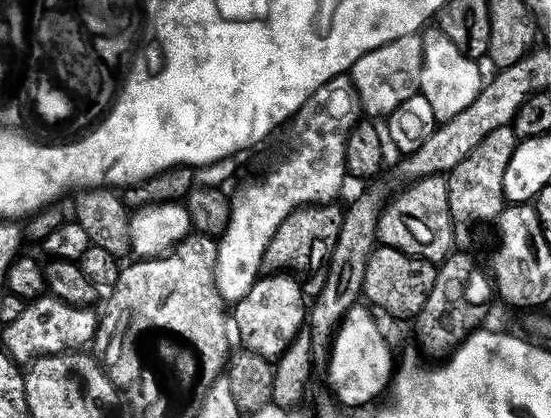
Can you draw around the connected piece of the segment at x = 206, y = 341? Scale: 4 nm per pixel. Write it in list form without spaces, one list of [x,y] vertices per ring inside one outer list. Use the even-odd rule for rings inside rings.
[[[191,234],[165,256],[157,260],[139,259],[131,268],[123,267],[120,274],[122,288],[130,288],[130,296],[134,296],[134,312],[138,312],[138,316],[146,316],[146,320],[154,320],[154,324],[166,324],[166,328],[174,328],[174,332],[191,335],[199,344],[206,360],[209,388],[227,371],[232,355],[228,338],[232,320],[216,286],[217,261],[218,240],[207,234]]]

